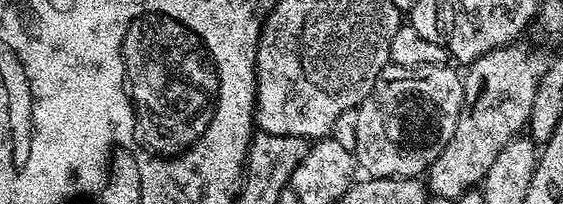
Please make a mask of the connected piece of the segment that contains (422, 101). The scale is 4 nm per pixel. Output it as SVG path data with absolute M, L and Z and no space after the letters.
M390 62L375 78L375 86L371 86L371 94L355 109L359 118L357 131L356 163L362 173L375 176L404 176L417 178L428 173L429 167L443 154L443 150L451 142L451 134L455 134L455 126L459 122L459 114L465 105L465 82L462 73L456 67L449 68L448 63L424 64L423 66L399 66Z

